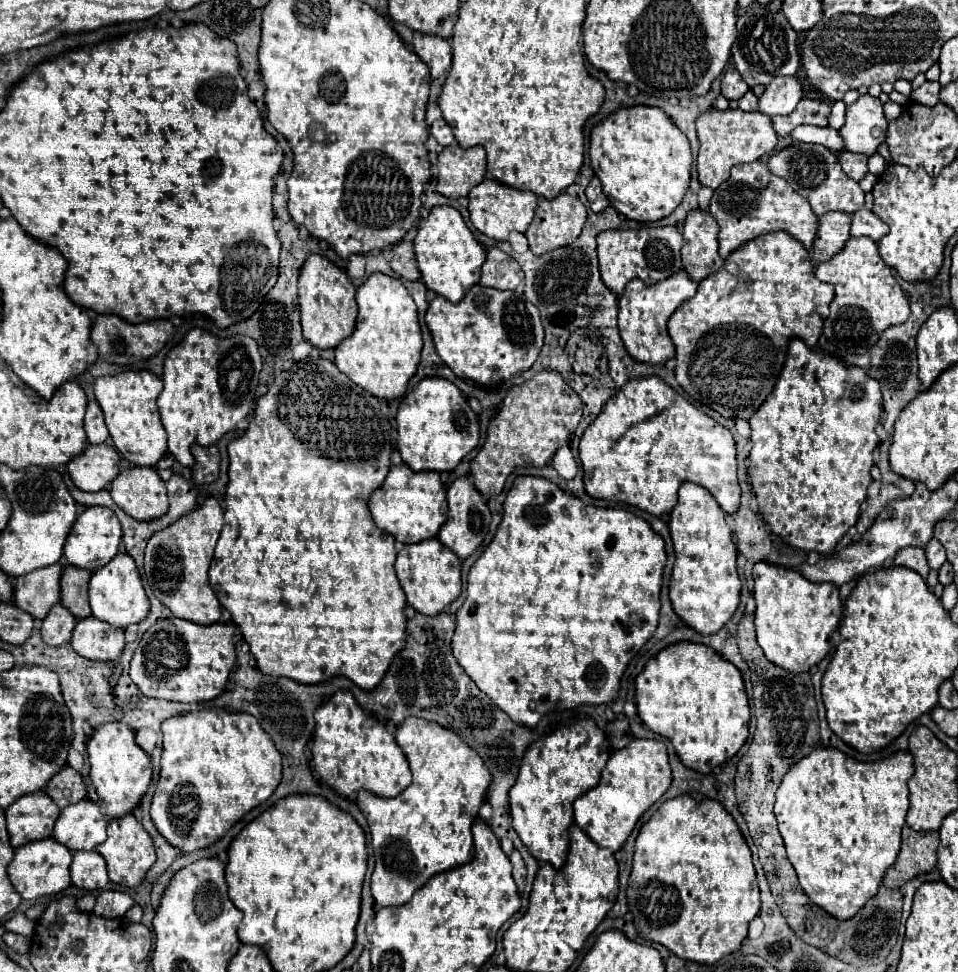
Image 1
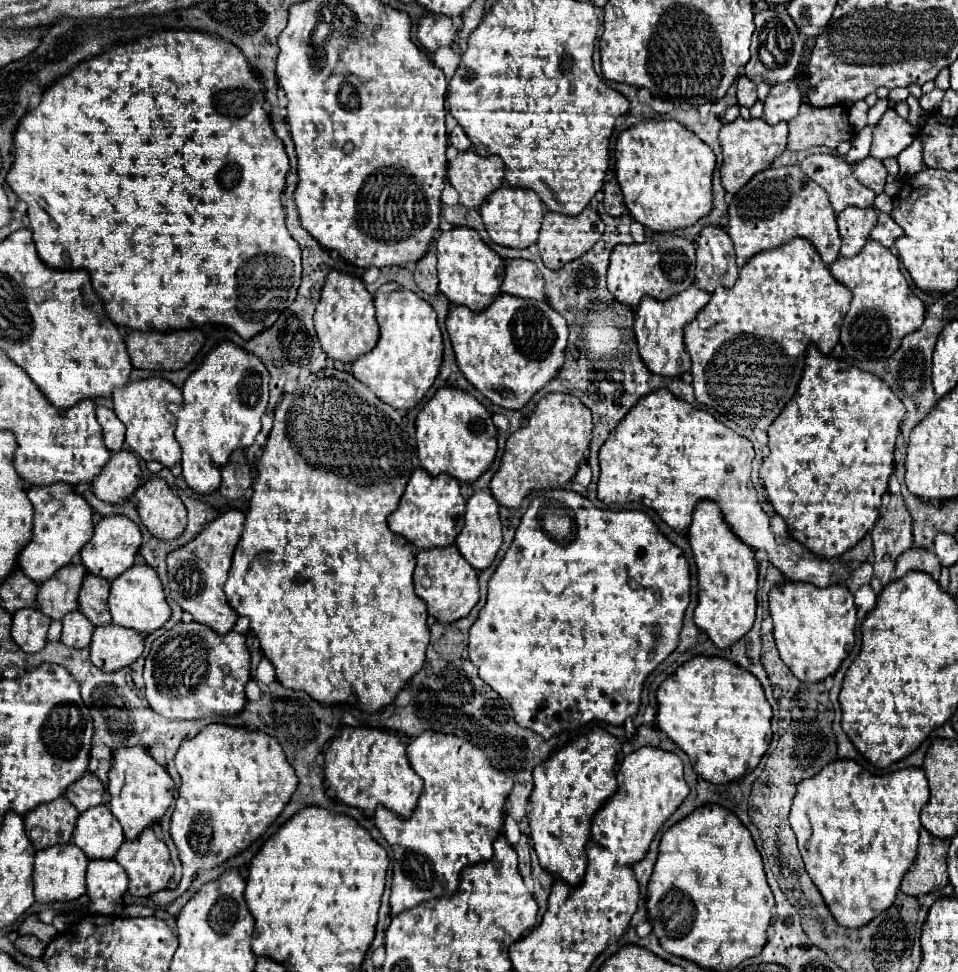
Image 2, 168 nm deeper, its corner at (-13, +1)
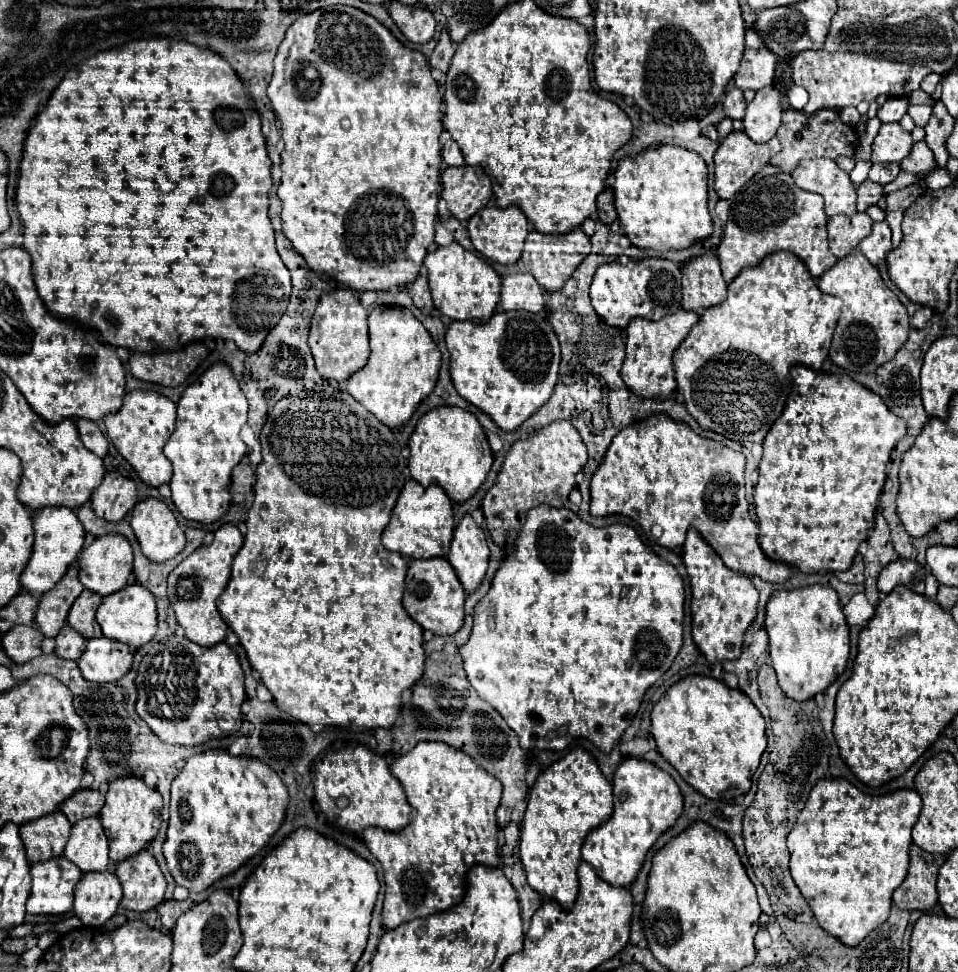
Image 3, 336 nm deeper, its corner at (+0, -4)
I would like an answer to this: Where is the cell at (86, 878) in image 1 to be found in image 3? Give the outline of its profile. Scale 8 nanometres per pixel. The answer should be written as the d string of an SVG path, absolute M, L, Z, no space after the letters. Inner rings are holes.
M84 873L74 889L74 913L84 925L100 927L118 909L122 899L114 873Z

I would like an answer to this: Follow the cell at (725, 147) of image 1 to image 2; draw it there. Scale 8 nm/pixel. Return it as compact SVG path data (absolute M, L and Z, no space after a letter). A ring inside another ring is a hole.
M763 118L743 120L723 124L719 132L719 140L723 146L723 166L721 166L721 182L729 194L737 194L755 174L769 168L777 156L783 154L787 146L787 122L779 122L777 126L767 124Z

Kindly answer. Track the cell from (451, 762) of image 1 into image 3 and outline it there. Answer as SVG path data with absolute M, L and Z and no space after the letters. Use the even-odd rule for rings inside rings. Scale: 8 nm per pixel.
M422 741L412 751L400 755L390 765L392 775L402 783L408 803L412 807L410 823L398 833L382 831L378 827L368 827L362 833L364 843L372 851L372 855L384 867L384 909L382 919L386 929L398 927L398 923L426 917L438 911L446 911L454 907L464 895L464 877L476 863L480 865L498 865L498 825L496 825L496 809L502 797L502 785L490 773L482 771L464 751L458 751L446 743Z

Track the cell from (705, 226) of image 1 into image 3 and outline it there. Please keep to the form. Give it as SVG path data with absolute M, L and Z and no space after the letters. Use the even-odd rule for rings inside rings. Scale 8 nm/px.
M710 249L704 255L692 257L688 263L682 265L682 307L688 311L696 311L698 315L704 313L704 309L722 303L726 299L726 281L720 273L720 261L718 255Z

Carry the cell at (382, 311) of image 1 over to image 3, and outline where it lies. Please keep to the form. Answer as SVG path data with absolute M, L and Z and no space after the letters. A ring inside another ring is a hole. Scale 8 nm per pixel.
M374 307L368 315L370 359L346 379L346 391L392 429L404 425L418 403L434 389L440 351L426 327L404 307Z

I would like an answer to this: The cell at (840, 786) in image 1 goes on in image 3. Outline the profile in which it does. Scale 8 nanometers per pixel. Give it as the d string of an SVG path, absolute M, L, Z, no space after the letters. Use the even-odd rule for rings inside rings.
M820 779L800 811L790 835L790 873L798 889L806 897L816 921L830 935L846 945L858 945L872 927L888 919L892 893L906 877L908 849L912 843L910 831L920 815L922 799L916 789L898 789L886 795L866 795L846 779Z

